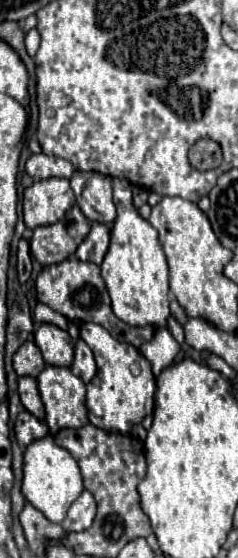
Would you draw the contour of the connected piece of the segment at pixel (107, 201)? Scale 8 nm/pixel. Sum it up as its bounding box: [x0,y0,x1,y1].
[70,171,116,225]

